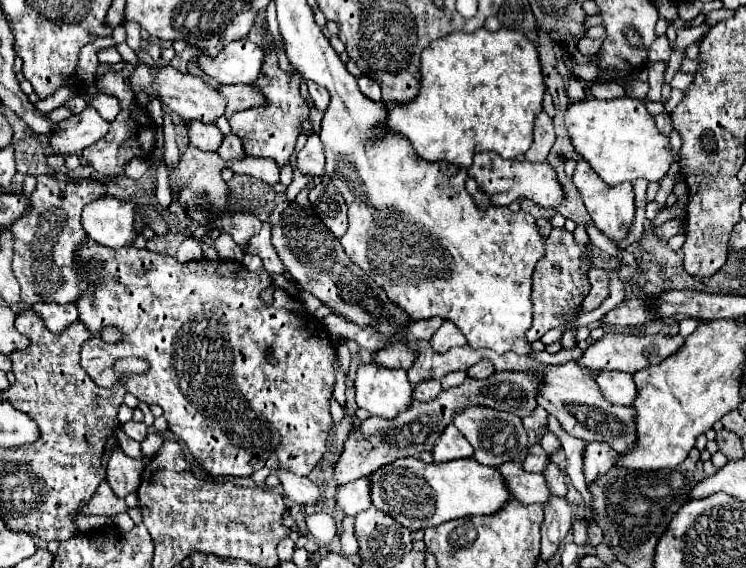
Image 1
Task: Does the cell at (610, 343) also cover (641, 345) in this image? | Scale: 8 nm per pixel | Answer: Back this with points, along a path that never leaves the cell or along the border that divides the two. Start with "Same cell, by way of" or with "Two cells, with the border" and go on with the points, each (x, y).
Same cell, by way of (626, 349)

